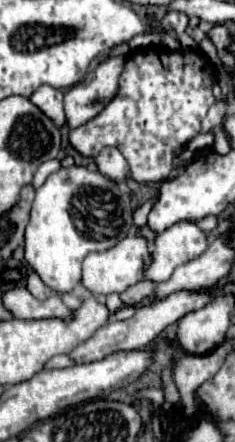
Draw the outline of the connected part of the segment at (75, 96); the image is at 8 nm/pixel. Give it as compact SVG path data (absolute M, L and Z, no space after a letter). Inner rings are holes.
M124 56L100 62L96 70L88 72L82 82L68 88L64 94L66 124L78 128L92 120L116 94L118 76L124 66Z

